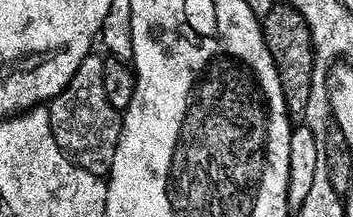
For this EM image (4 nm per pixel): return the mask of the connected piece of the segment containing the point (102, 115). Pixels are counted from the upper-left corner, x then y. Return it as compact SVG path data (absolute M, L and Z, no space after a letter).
M98 54L87 56L70 86L50 103L48 112L53 136L76 171L97 178L108 177L115 161L123 126L118 110L116 112L107 104L105 62Z

